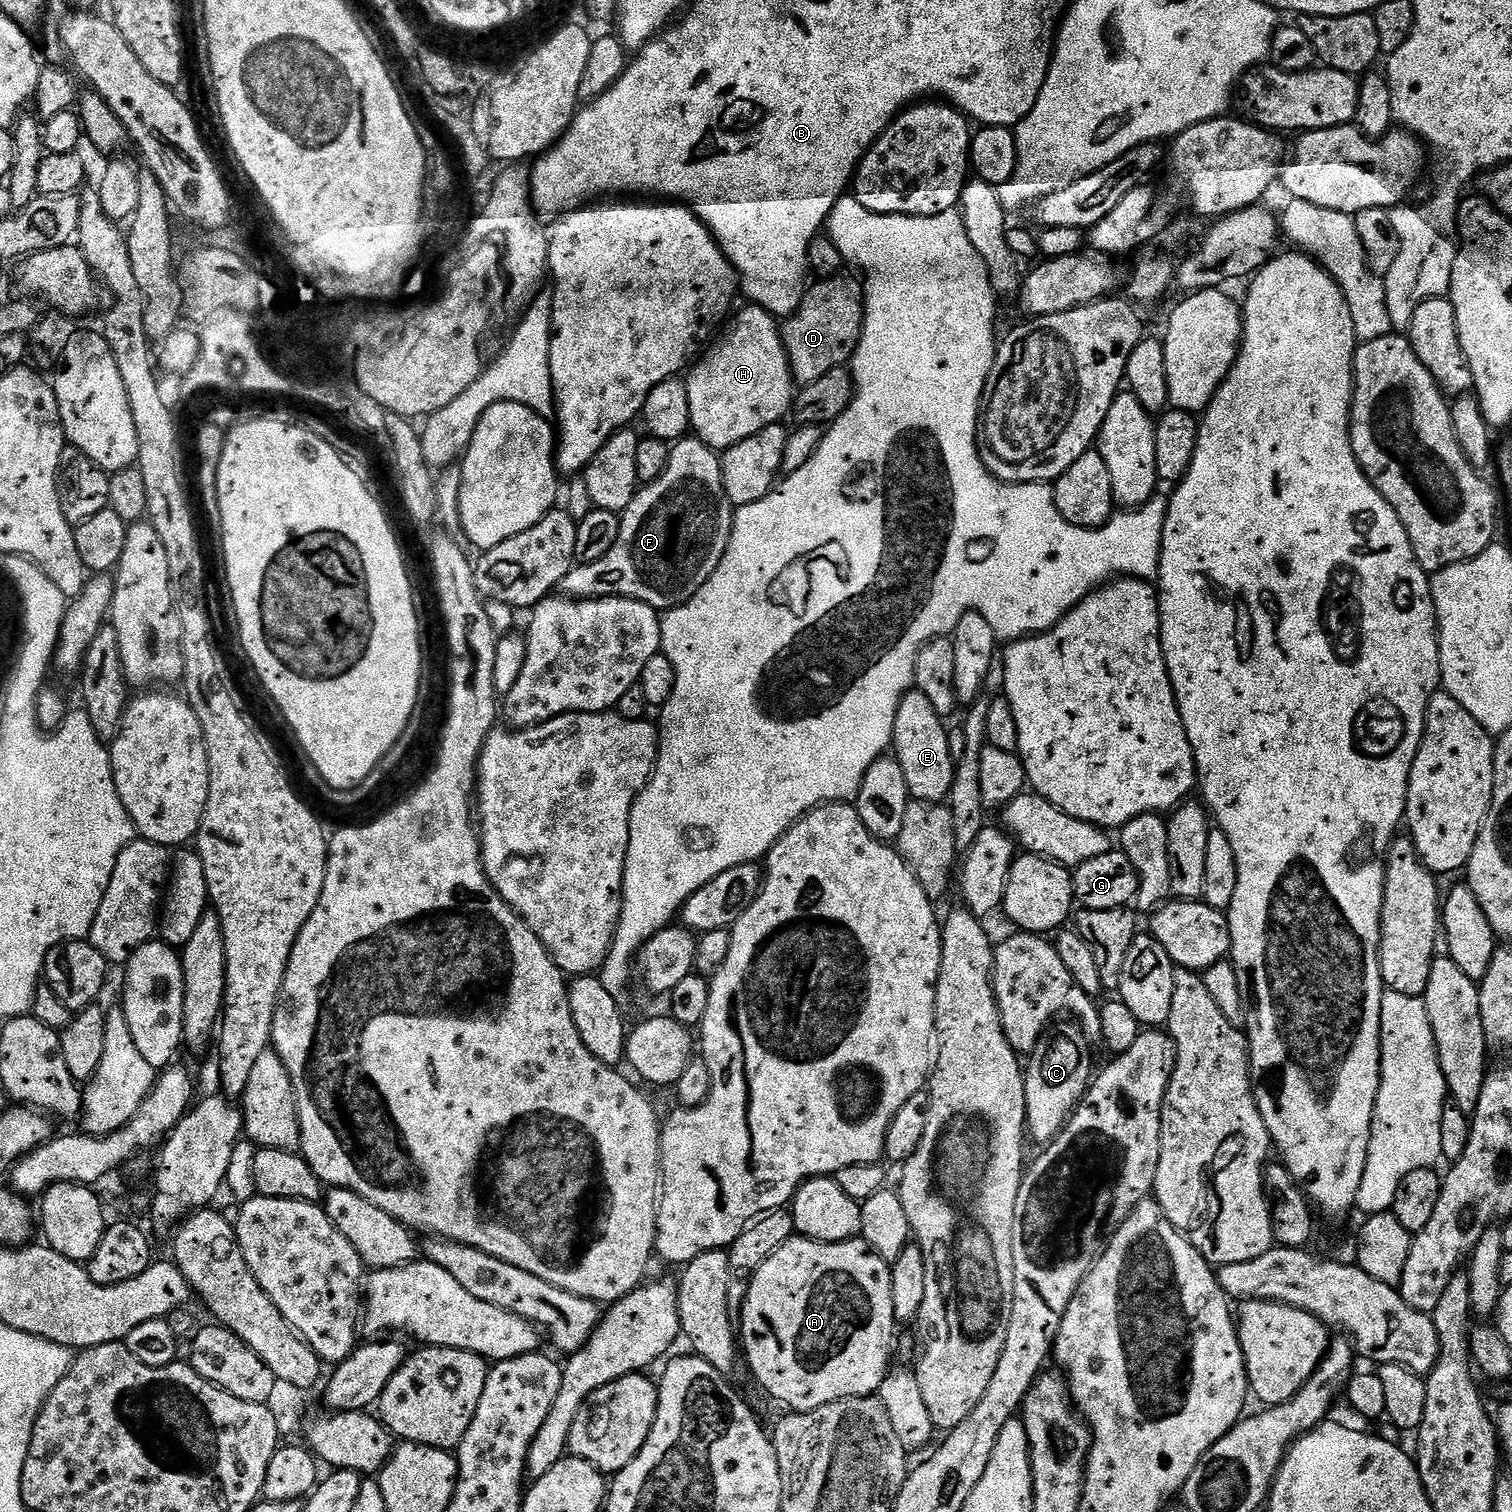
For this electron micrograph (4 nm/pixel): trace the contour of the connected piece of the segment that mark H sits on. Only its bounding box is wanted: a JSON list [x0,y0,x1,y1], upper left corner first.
[686,306,794,450]

